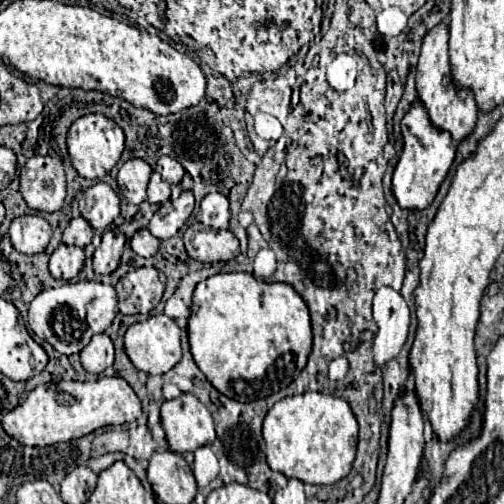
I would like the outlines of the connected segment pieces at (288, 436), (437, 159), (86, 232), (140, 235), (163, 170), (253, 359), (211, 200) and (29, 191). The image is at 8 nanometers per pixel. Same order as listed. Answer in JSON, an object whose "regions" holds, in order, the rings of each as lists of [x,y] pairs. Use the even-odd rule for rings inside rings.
{"regions":[[[[305,391],[277,401],[265,415],[265,455],[273,471],[311,485],[333,485],[351,471],[357,449],[357,419],[349,403],[337,395]]],[[[415,101],[409,113],[401,119],[401,135],[403,135],[403,153],[393,171],[393,193],[401,207],[425,209],[435,199],[441,181],[447,177],[447,171],[455,159],[455,143],[451,133],[431,125],[429,115],[421,101]]],[[[83,217],[71,219],[69,225],[63,231],[63,243],[65,245],[85,247],[85,245],[91,243],[91,237],[93,237],[93,227]]],[[[139,229],[131,237],[131,249],[141,257],[153,257],[159,249],[159,239],[149,233],[149,229]]],[[[159,157],[155,171],[157,171],[165,181],[175,183],[175,185],[177,185],[177,183],[183,179],[183,175],[185,175],[183,165],[181,165],[179,161],[171,159],[171,157]]],[[[217,273],[195,287],[189,345],[207,381],[235,401],[265,399],[287,387],[311,353],[311,321],[305,301],[285,283],[265,283],[251,273]]],[[[209,193],[199,205],[199,221],[213,229],[229,227],[229,201],[221,193]]],[[[31,157],[21,169],[20,191],[31,209],[41,213],[59,211],[65,201],[65,171],[61,159]]]]}

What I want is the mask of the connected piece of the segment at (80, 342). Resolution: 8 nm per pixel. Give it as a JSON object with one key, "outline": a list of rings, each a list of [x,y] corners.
{"outline":[[[77,281],[41,291],[29,305],[29,327],[39,339],[51,343],[55,351],[71,355],[81,353],[93,335],[103,333],[113,323],[115,313],[117,293],[111,285],[97,281]]]}

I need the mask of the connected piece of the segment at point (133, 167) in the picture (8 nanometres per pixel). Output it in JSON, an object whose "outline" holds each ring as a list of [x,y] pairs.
{"outline":[[[129,159],[121,165],[119,175],[117,175],[117,183],[119,189],[123,193],[123,197],[129,203],[143,203],[147,199],[147,183],[149,183],[149,175],[151,175],[151,167],[143,161],[143,159]]]}

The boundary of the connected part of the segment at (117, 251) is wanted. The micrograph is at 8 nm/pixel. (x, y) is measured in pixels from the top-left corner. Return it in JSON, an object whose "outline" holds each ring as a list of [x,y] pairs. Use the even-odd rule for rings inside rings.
{"outline":[[[105,231],[101,245],[93,253],[93,271],[99,273],[99,275],[113,273],[119,265],[123,245],[125,245],[125,235],[121,231]]]}

